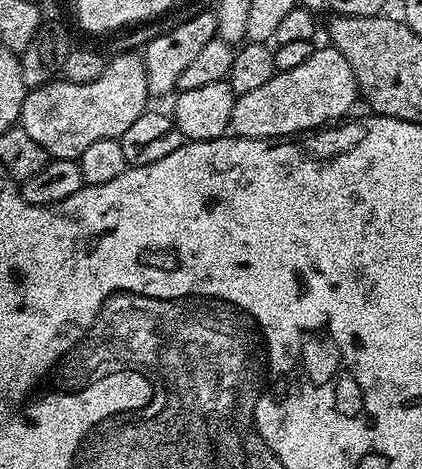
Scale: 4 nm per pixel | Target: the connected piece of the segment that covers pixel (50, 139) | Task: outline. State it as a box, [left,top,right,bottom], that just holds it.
[19,51,151,160]

